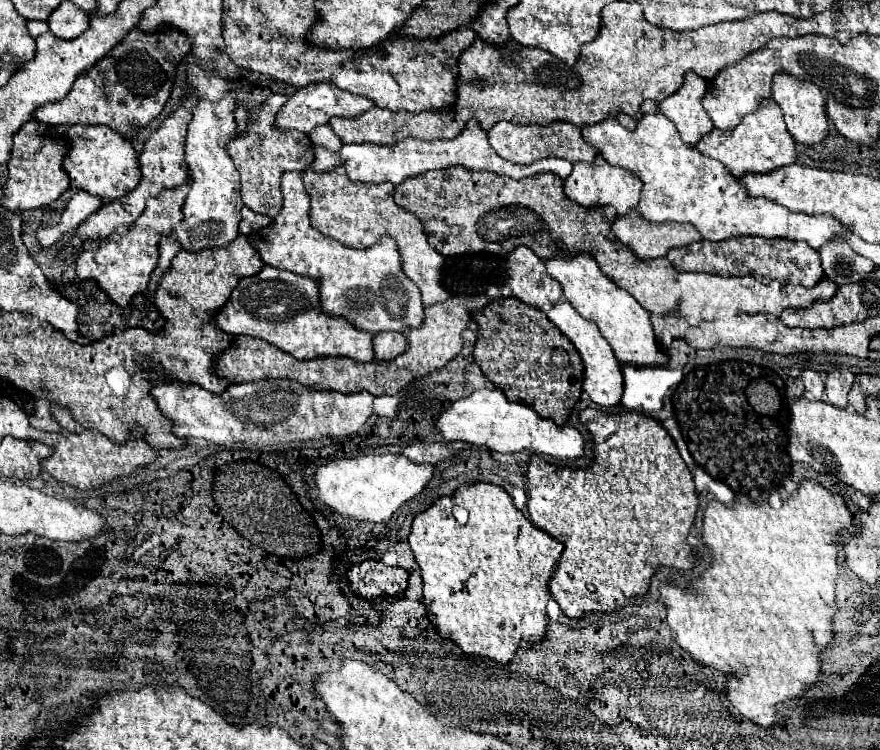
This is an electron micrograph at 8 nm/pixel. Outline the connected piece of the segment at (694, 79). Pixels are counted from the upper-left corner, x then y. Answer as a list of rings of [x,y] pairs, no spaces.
[[[689,71],[679,91],[659,103],[659,111],[675,123],[681,139],[687,145],[695,145],[701,135],[713,129],[713,121],[701,105],[705,89],[705,79]]]

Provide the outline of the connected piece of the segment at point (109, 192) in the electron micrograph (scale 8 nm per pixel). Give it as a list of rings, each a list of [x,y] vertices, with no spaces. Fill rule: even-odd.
[[[45,125],[47,135],[57,141],[65,141],[67,155],[63,159],[63,169],[69,175],[71,187],[85,189],[91,195],[99,195],[101,199],[119,199],[127,195],[139,183],[139,163],[133,145],[127,139],[121,139],[109,127],[85,127],[85,125]]]

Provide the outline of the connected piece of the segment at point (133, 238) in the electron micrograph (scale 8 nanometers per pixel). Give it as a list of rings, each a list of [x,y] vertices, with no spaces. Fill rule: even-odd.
[[[191,181],[177,189],[165,189],[157,197],[151,197],[145,205],[145,211],[141,217],[125,231],[125,233],[113,233],[105,237],[99,243],[89,245],[79,257],[77,257],[77,277],[81,281],[95,281],[119,307],[127,307],[131,297],[137,293],[143,293],[147,289],[147,283],[151,279],[151,273],[157,265],[159,253],[157,243],[161,235],[169,235],[171,229],[181,221],[181,203],[185,201],[185,195],[189,193]]]

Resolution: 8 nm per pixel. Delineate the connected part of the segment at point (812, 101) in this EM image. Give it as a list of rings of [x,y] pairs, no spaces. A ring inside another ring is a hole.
[[[779,71],[773,77],[773,95],[771,97],[781,107],[783,115],[785,115],[787,131],[793,135],[793,139],[797,139],[803,145],[823,143],[823,139],[829,131],[829,123],[827,123],[827,115],[825,115],[825,97],[815,83],[809,83],[805,79],[797,79],[785,71]]]

